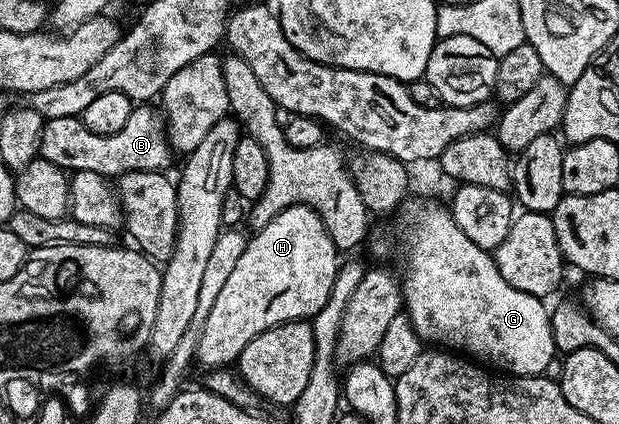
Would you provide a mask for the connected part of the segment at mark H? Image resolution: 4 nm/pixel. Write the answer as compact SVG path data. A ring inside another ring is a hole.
M298 203L294 207L284 209L284 213L272 217L268 225L257 228L253 234L247 238L240 261L233 267L228 281L217 294L207 325L202 332L195 360L198 365L204 365L203 368L220 369L233 364L244 345L252 341L252 337L272 329L277 323L290 323L294 319L313 320L328 301L332 291L333 281L340 266L340 252L332 241L324 221L311 207Z

